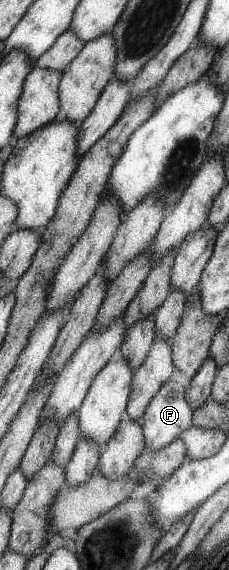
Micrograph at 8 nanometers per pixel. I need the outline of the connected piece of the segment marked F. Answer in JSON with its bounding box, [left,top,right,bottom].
[141,382,194,450]

